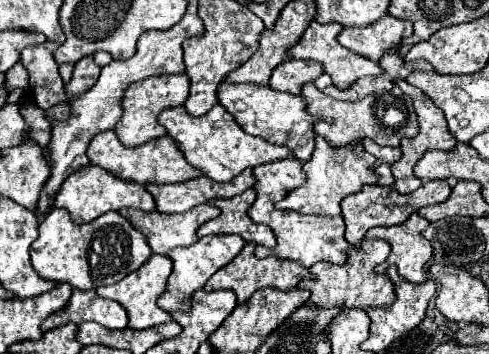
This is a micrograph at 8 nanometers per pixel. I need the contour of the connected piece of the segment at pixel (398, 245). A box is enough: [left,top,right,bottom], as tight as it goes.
[366,213,432,283]

